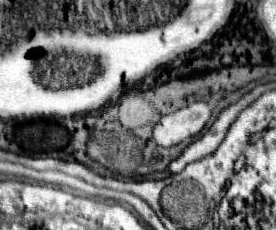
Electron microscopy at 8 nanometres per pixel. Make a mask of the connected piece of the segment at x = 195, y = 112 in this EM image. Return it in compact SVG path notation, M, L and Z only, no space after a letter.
M200 101L186 105L174 113L162 115L152 129L152 141L160 147L172 147L180 141L186 141L188 137L194 137L202 131L210 119L210 113L210 105Z

